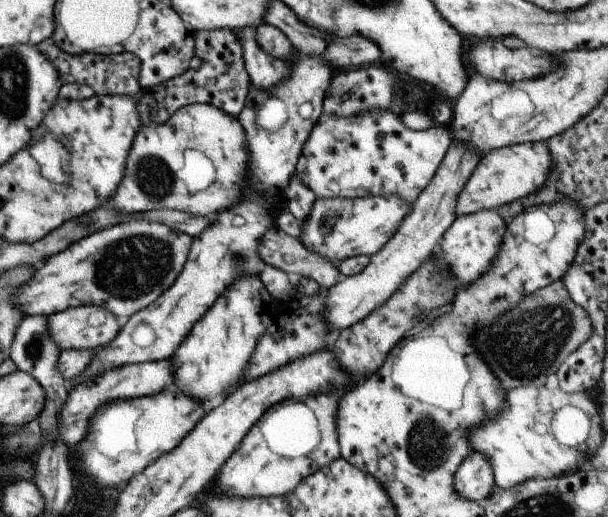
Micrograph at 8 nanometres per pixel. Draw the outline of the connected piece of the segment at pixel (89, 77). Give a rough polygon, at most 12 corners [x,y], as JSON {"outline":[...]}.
{"outline":[[37,45],[61,82],[95,95],[133,96],[141,59],[132,52],[69,54]]}

